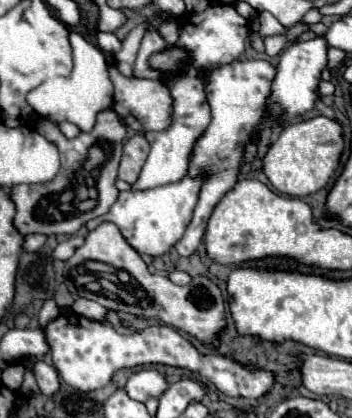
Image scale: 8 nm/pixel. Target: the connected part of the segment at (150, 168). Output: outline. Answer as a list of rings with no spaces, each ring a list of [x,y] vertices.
[[[201,73],[199,77],[179,77],[177,83],[171,87],[173,97],[173,123],[167,131],[149,131],[145,133],[145,139],[151,145],[149,157],[141,169],[139,179],[133,183],[133,191],[137,189],[153,189],[169,183],[177,183],[185,177],[189,169],[189,157],[195,145],[195,139],[203,135],[203,131],[211,123],[211,107],[207,103],[207,73]]]

